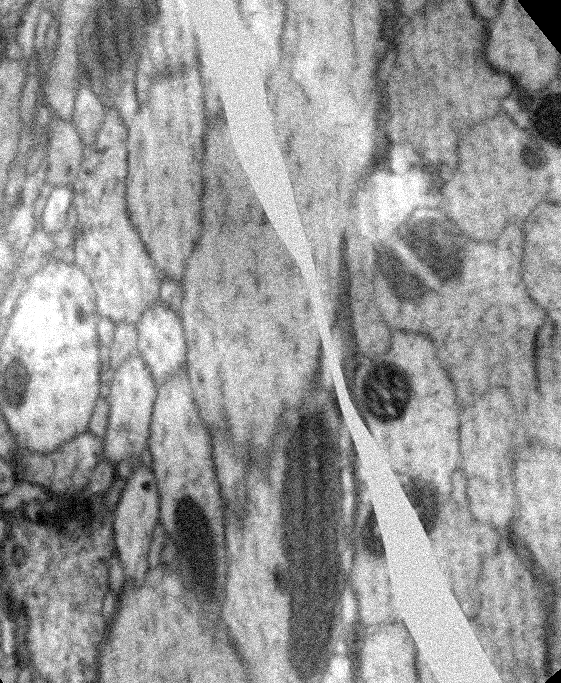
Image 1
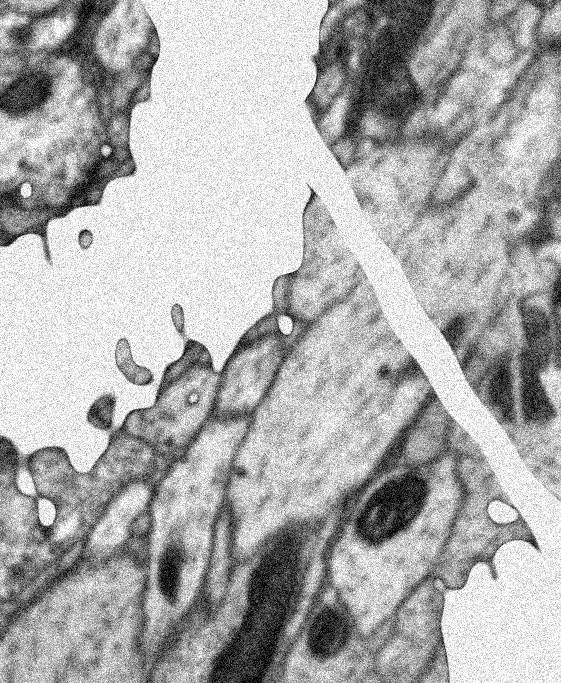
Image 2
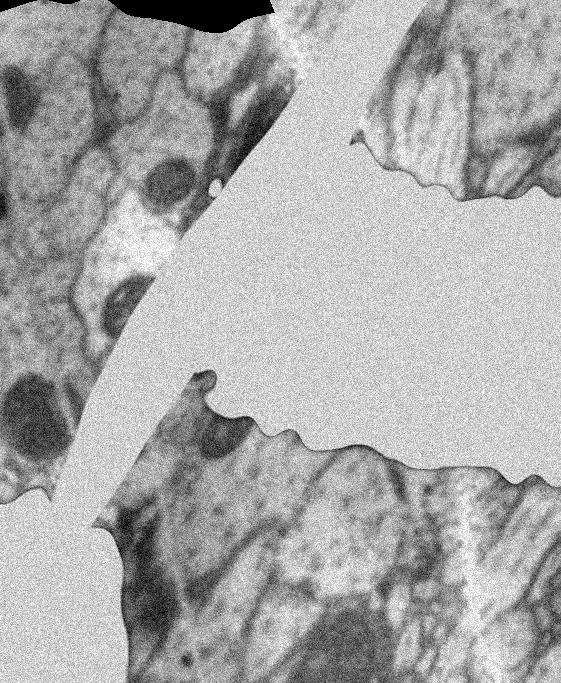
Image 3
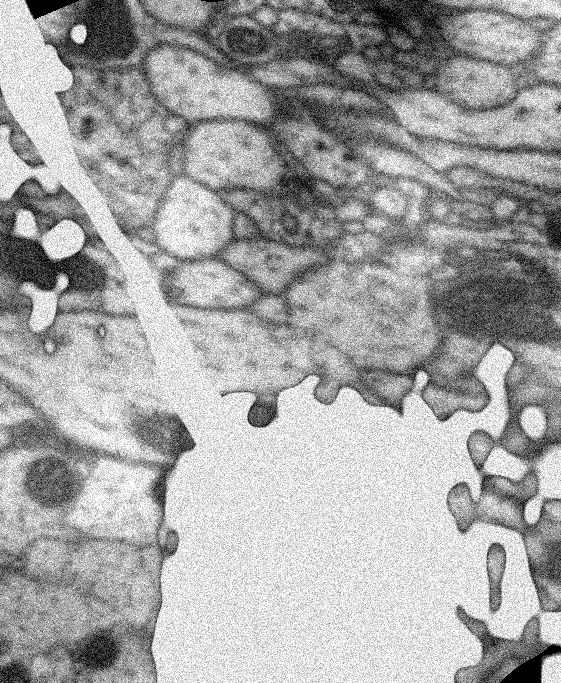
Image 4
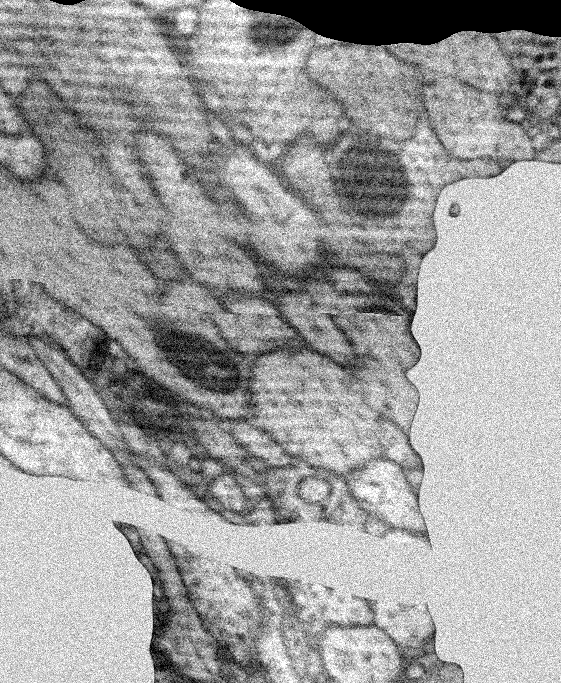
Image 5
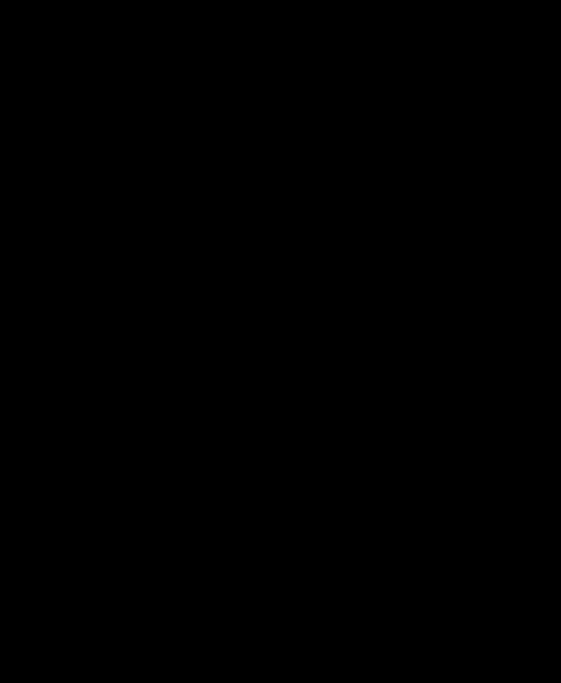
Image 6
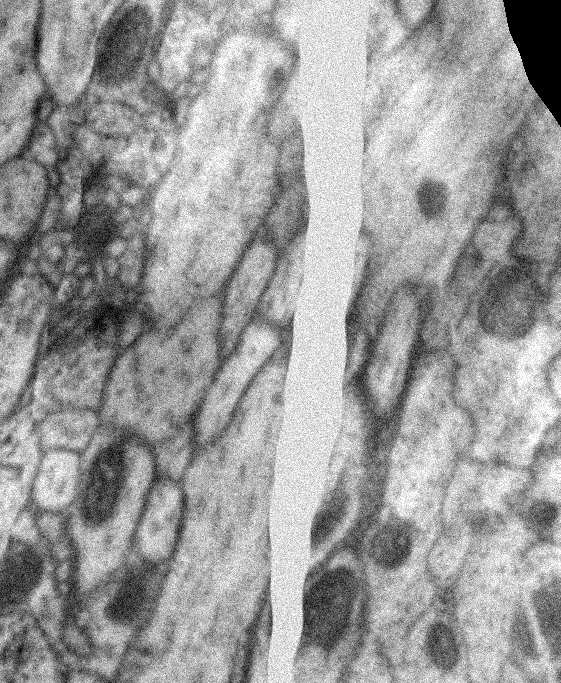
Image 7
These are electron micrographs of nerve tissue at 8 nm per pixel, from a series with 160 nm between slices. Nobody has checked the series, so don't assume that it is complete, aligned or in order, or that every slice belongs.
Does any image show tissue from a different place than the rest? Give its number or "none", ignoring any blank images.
none

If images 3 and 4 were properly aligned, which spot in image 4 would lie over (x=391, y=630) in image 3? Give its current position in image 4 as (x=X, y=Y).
(x=491, y=259)

